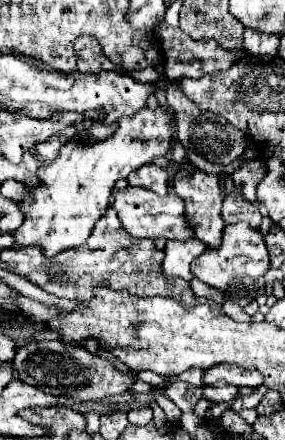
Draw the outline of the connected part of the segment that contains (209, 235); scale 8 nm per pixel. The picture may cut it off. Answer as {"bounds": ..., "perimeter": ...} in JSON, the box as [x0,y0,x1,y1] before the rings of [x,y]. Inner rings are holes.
{"bounds":[174,171,224,249],"perimeter":[[[188,171],[188,173],[178,173],[174,179],[174,191],[184,199],[186,203],[186,215],[188,223],[194,231],[194,239],[204,241],[208,249],[216,249],[222,239],[222,229],[224,221],[220,217],[222,209],[222,197],[220,197],[220,187],[218,187],[218,177],[216,175],[206,175],[204,171]]]}

